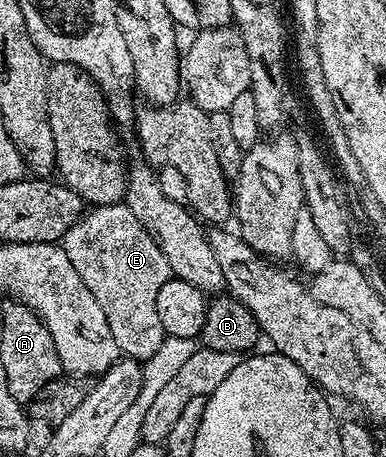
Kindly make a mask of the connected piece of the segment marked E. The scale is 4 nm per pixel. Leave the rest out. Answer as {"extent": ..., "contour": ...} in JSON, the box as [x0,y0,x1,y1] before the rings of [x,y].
{"extent":[61,202,172,362],"contour":[[[125,202],[94,205],[63,235],[61,246],[82,282],[100,303],[101,310],[105,311],[106,322],[120,353],[128,359],[140,362],[151,358],[166,337],[164,327],[158,319],[157,295],[165,282],[172,279],[172,274],[165,254],[162,254],[152,236],[141,226],[137,216],[129,210]]]}

